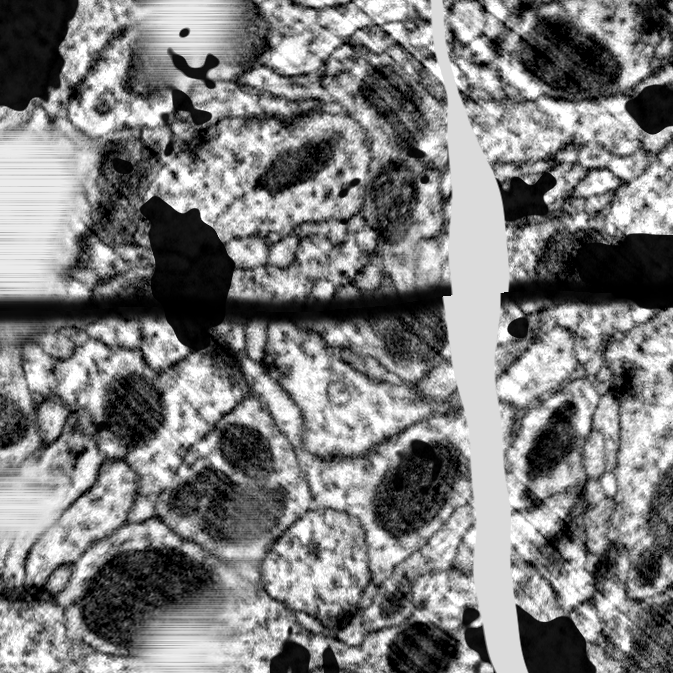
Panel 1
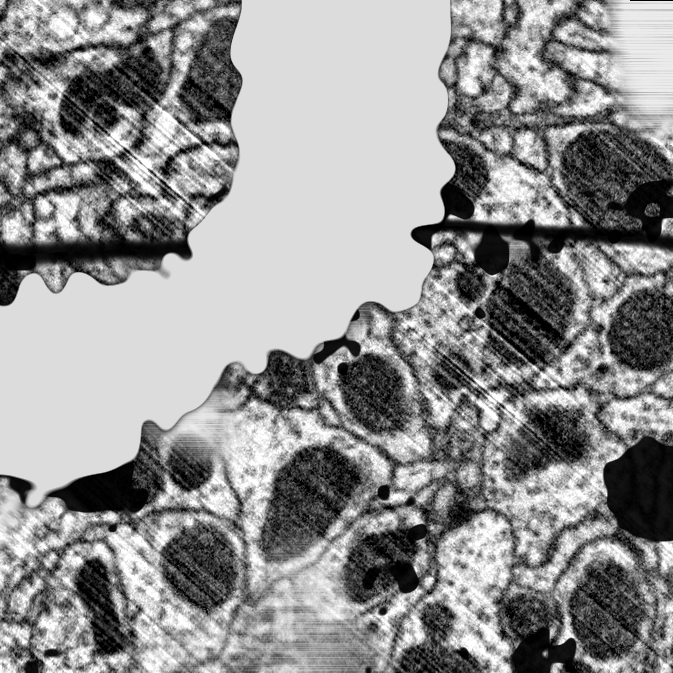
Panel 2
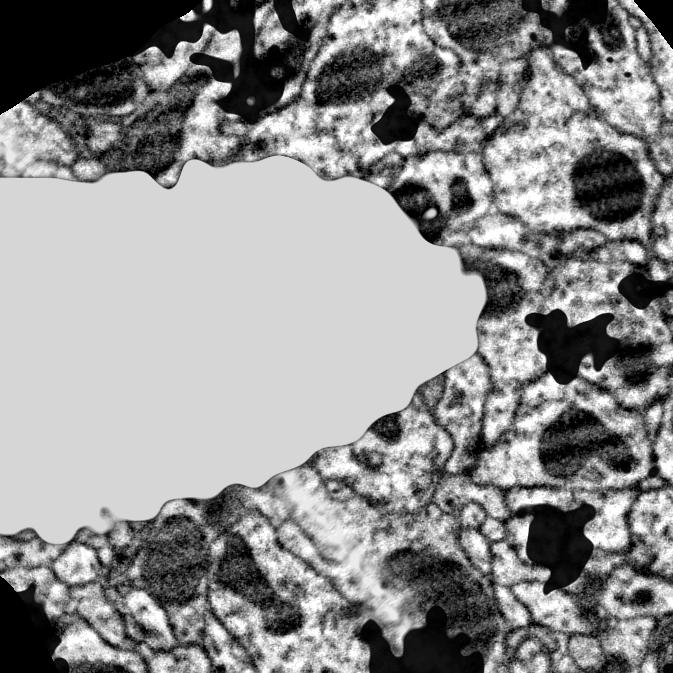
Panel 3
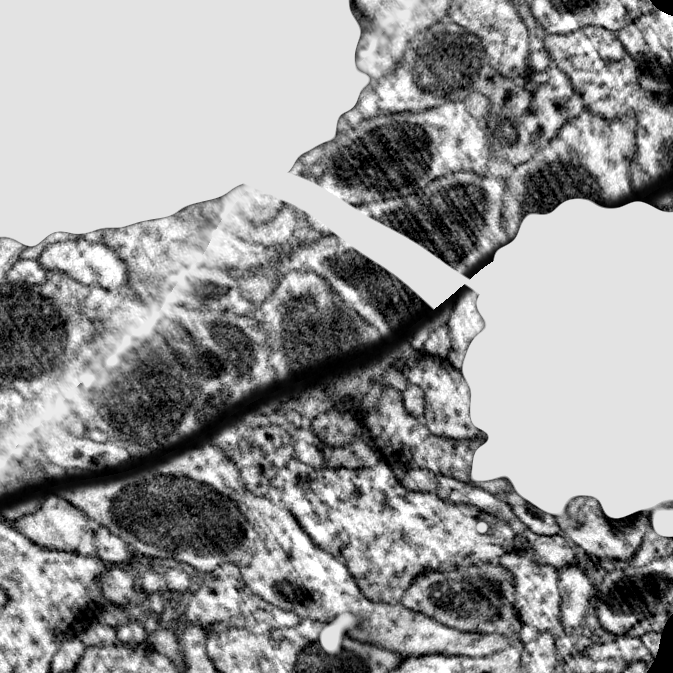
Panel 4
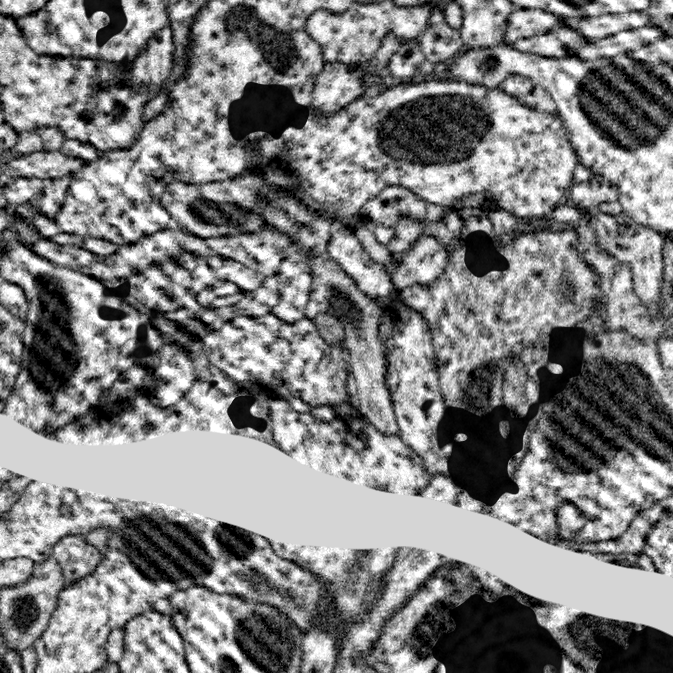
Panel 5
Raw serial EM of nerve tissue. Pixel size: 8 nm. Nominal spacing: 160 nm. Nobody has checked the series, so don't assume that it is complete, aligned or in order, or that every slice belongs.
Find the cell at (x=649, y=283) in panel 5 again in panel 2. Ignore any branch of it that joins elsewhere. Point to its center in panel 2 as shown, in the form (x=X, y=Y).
(x=604, y=278)

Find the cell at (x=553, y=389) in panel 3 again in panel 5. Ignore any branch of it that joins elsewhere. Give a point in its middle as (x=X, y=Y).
(x=243, y=656)

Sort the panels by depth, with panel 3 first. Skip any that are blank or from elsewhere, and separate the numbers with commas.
3, 1, 4, 2, 5

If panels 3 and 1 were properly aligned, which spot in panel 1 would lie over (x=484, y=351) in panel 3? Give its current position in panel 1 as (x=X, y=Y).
(x=368, y=447)

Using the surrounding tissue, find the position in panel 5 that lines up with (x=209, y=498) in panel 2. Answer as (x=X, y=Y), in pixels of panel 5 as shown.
(x=262, y=573)

